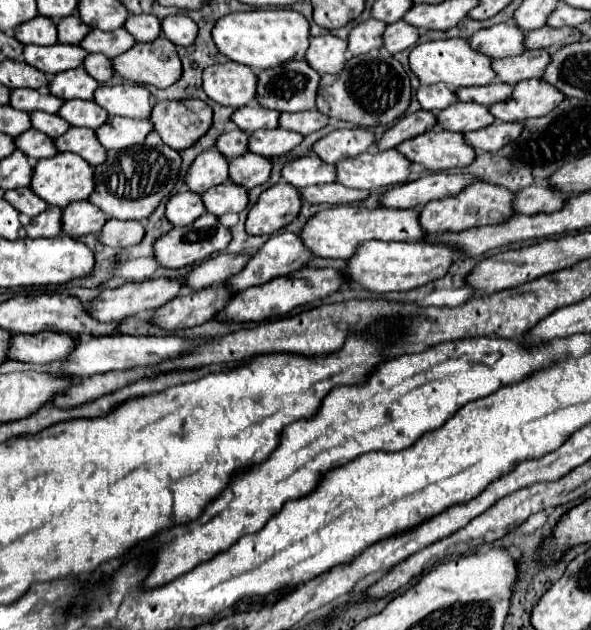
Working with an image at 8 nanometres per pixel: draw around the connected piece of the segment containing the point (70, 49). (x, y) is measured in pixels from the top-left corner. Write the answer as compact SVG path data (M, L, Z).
M56 43L50 47L40 47L40 45L26 45L24 51L24 61L38 71L46 75L56 75L68 69L76 69L82 65L86 51L80 51L78 45L64 45Z

